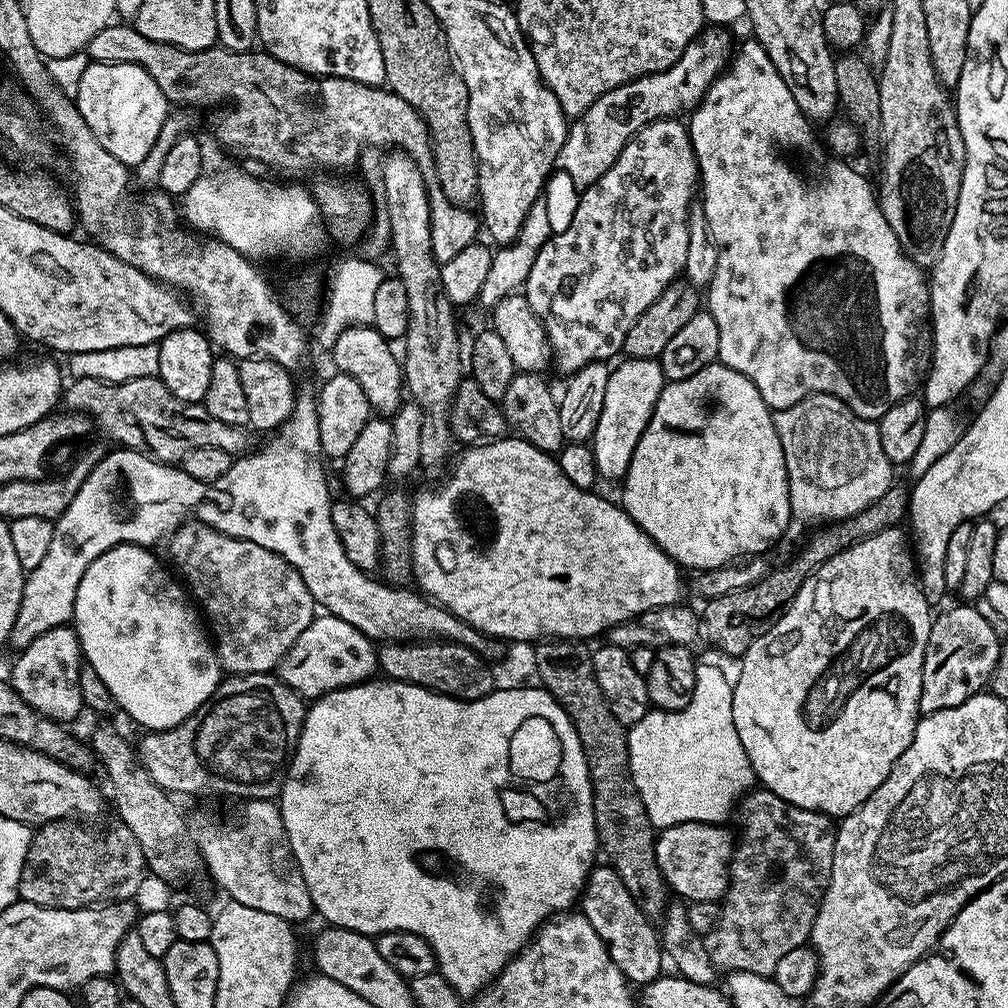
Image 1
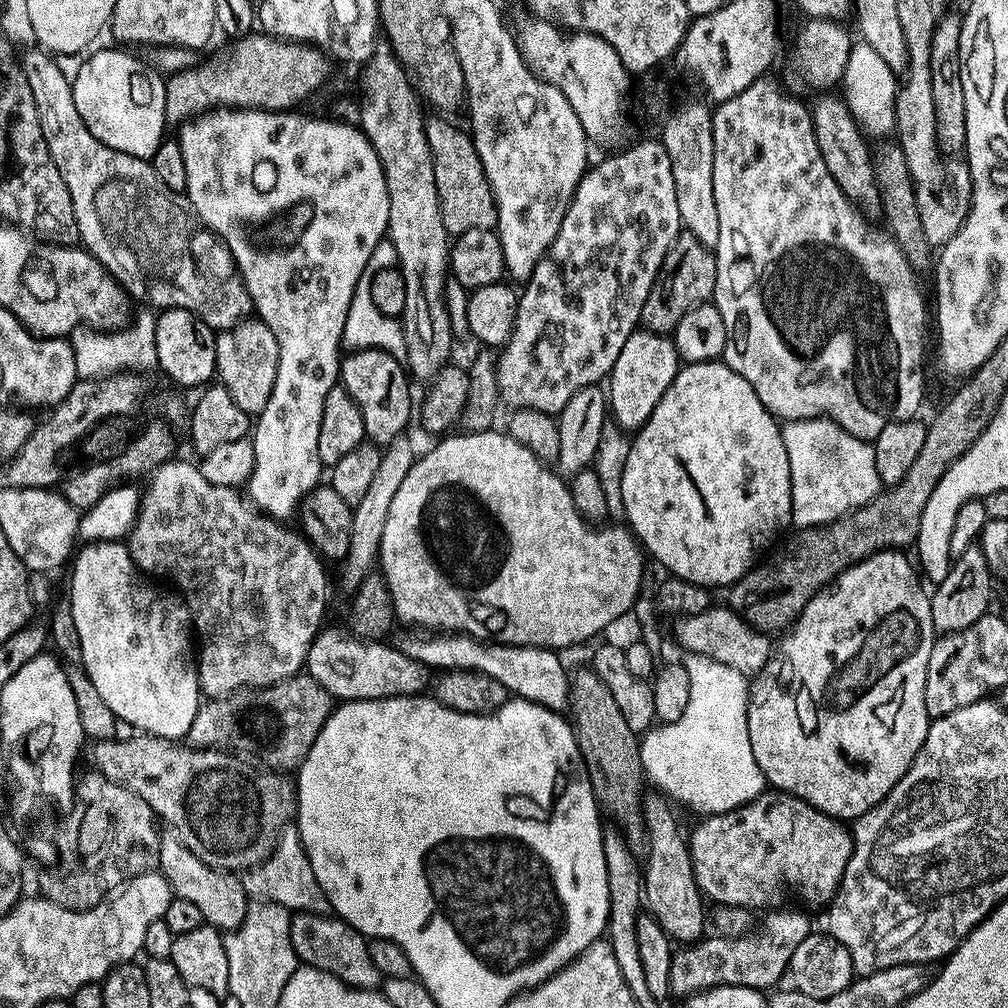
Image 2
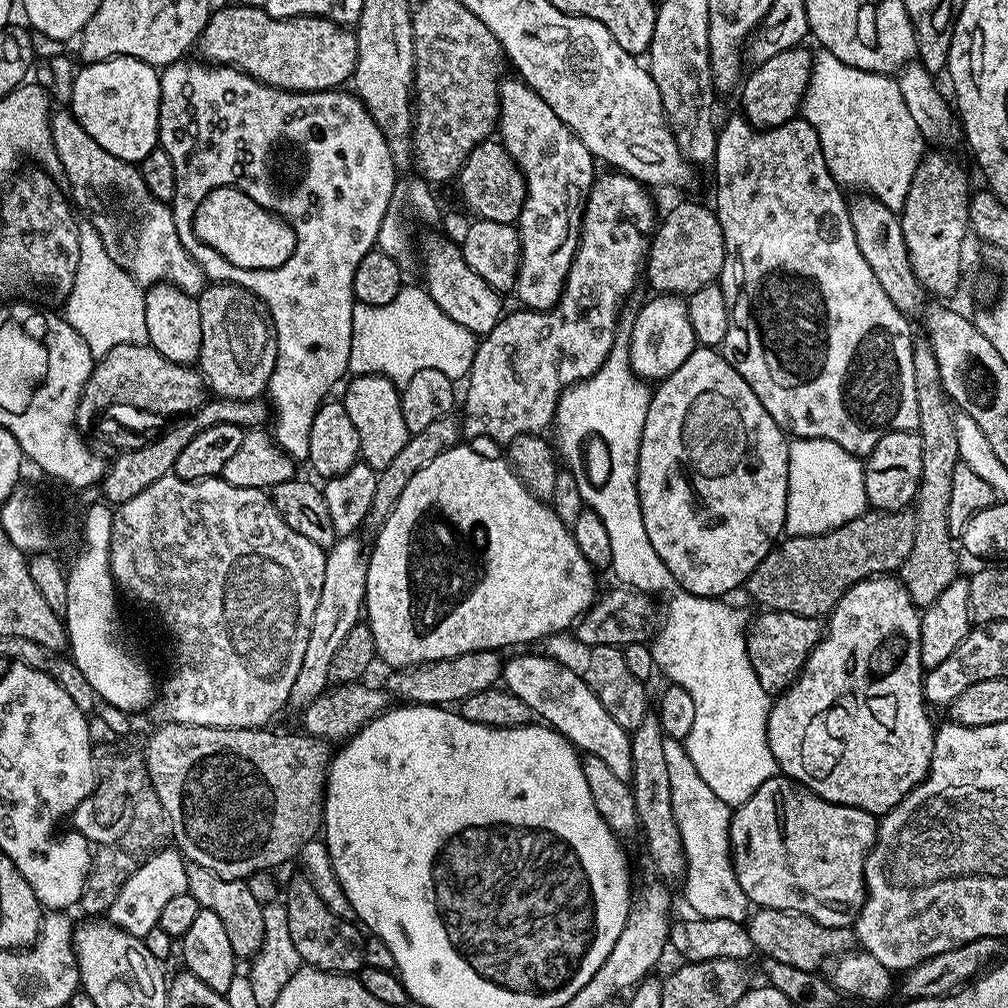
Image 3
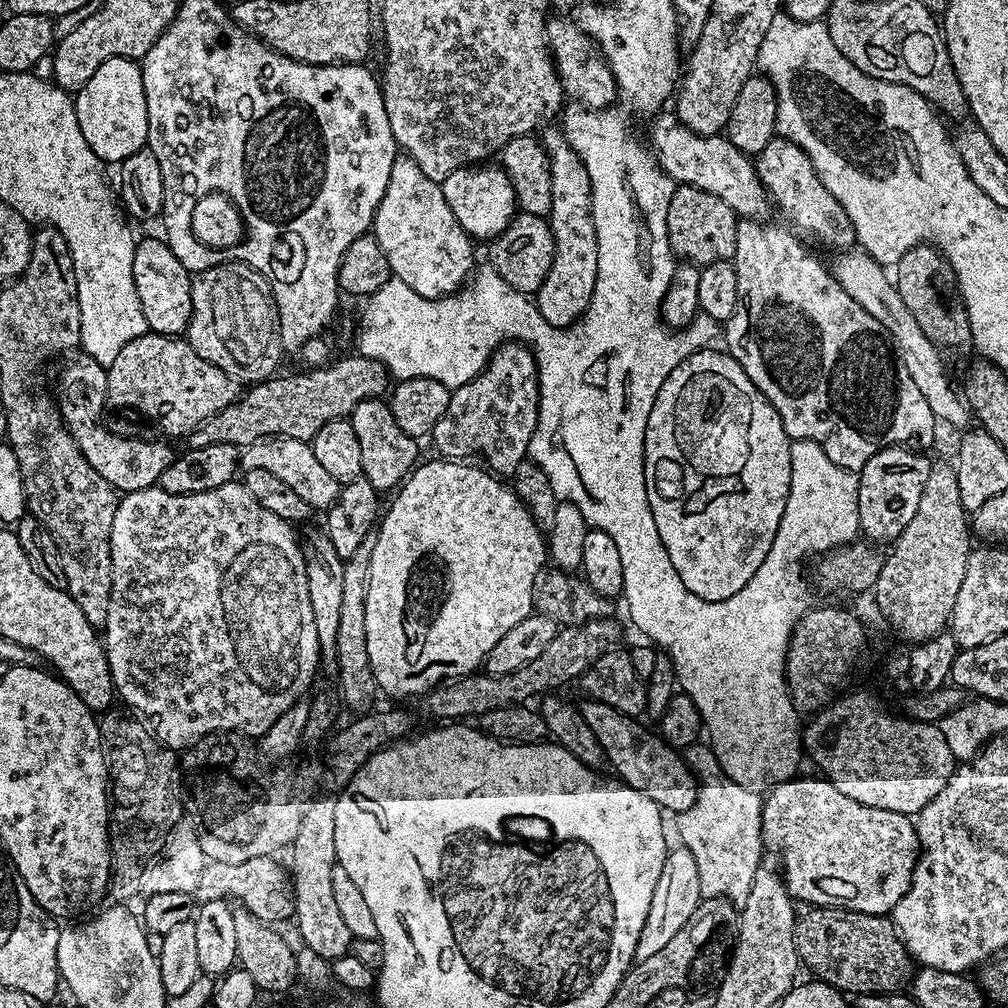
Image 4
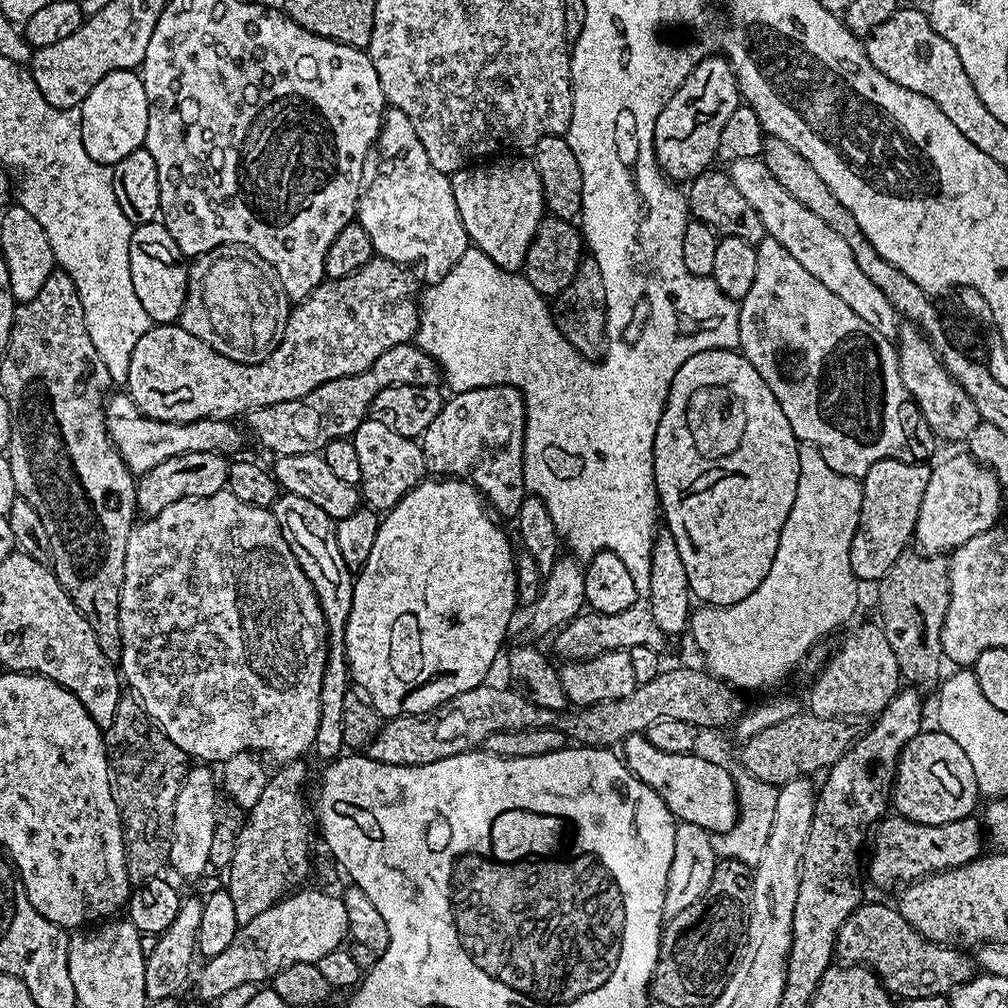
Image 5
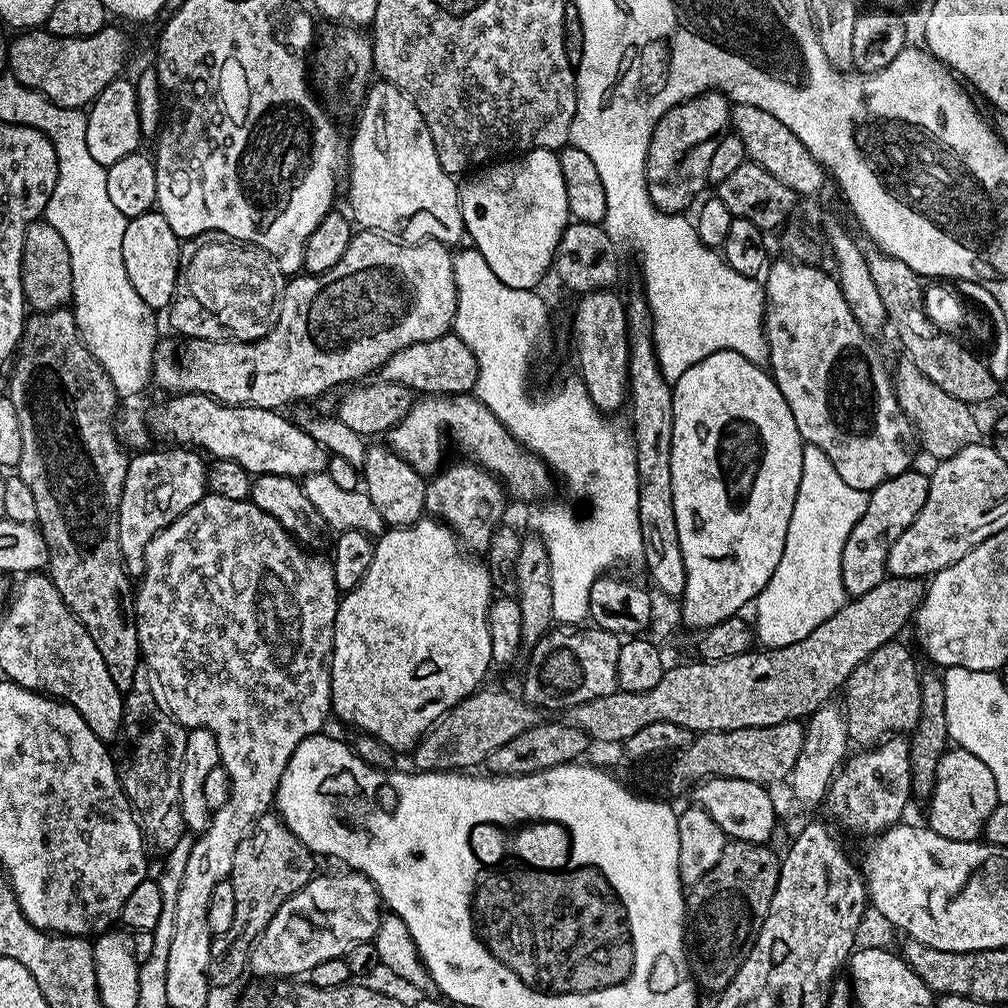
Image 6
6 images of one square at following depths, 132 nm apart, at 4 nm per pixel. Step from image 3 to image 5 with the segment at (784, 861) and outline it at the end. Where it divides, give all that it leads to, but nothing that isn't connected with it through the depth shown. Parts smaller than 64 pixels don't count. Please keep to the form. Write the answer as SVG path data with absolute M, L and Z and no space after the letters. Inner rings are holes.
M892 814L880 821L875 832L876 841L872 844L872 857L868 860L868 876L880 888L888 888L891 884L903 885L922 876L931 876L934 872L944 872L979 860L985 851L984 840L986 844L986 829L975 815L930 826Z

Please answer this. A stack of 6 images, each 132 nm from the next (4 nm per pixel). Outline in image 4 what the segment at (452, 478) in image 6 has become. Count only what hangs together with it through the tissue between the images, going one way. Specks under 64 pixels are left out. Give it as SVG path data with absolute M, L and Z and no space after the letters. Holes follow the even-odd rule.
M515 342L501 344L488 357L488 364L479 376L452 392L446 414L438 418L430 440L436 443L441 457L464 462L476 458L472 456L481 456L497 477L511 478L528 456L539 409L540 384L536 380L536 360L532 352Z

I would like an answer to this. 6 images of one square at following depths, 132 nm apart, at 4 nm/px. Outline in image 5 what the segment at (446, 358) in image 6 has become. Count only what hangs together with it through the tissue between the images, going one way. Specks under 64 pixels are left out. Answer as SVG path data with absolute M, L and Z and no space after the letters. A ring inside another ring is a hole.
M415 343L399 344L382 358L378 358L366 370L346 378L334 378L302 398L278 402L274 406L256 408L247 413L247 431L256 435L256 440L264 448L269 448L276 456L294 454L323 453L324 447L335 440L351 437L354 430L369 415L374 398L390 386L438 386L442 380L440 367L432 356L417 348Z

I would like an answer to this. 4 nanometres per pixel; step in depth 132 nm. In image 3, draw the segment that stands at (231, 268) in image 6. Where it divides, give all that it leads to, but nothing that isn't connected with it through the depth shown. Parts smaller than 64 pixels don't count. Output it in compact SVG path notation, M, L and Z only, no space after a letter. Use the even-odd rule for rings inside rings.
M227 282L209 283L198 299L202 314L202 350L198 368L207 387L211 391L213 388L216 391L213 393L225 400L255 400L263 397L276 361L276 338L268 307L249 288Z

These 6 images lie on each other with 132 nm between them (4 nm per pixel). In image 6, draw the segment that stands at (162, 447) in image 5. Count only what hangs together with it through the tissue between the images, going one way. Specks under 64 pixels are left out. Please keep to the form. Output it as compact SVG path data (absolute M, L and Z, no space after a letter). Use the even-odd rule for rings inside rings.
M182 392L173 395L169 400L172 400L169 404L154 409L152 417L150 415L147 417L146 423L155 437L158 435L166 440L176 440L172 442L203 450L209 457L218 460L238 462L247 472L252 473L253 477L278 474L303 478L327 469L330 459L328 449L314 438L310 438L310 434L305 432L299 423L291 424L286 417L280 416L284 414L279 411L271 408L241 408L238 404L222 404L213 396L203 396L197 392Z

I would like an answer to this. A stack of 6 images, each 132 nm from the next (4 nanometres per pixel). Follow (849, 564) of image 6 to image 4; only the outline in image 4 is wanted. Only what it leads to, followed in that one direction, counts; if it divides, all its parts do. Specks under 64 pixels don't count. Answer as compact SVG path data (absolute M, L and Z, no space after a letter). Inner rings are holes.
M908 446L883 448L866 466L862 466L858 473L860 485L858 486L858 518L860 519L860 532L869 541L884 546L898 539L902 530L914 518L918 510L918 502L922 498L922 489L926 487L926 478L930 478L933 466L927 455L913 450Z

